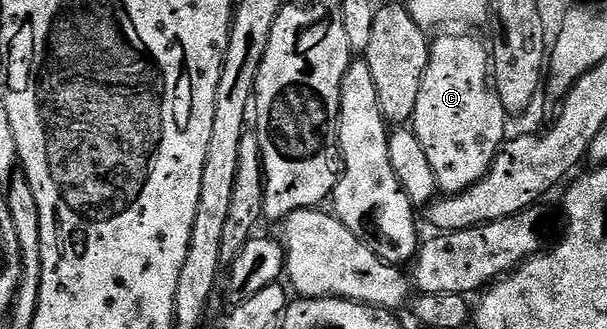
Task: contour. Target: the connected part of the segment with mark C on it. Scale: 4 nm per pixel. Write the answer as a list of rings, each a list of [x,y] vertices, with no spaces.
[[[442,35],[431,42],[428,69],[424,69],[424,81],[420,81],[420,97],[416,97],[412,130],[424,148],[428,165],[432,165],[432,173],[436,173],[439,192],[446,195],[459,195],[485,177],[486,170],[508,138],[508,112],[488,82],[491,63],[487,44],[485,47],[474,35]]]

